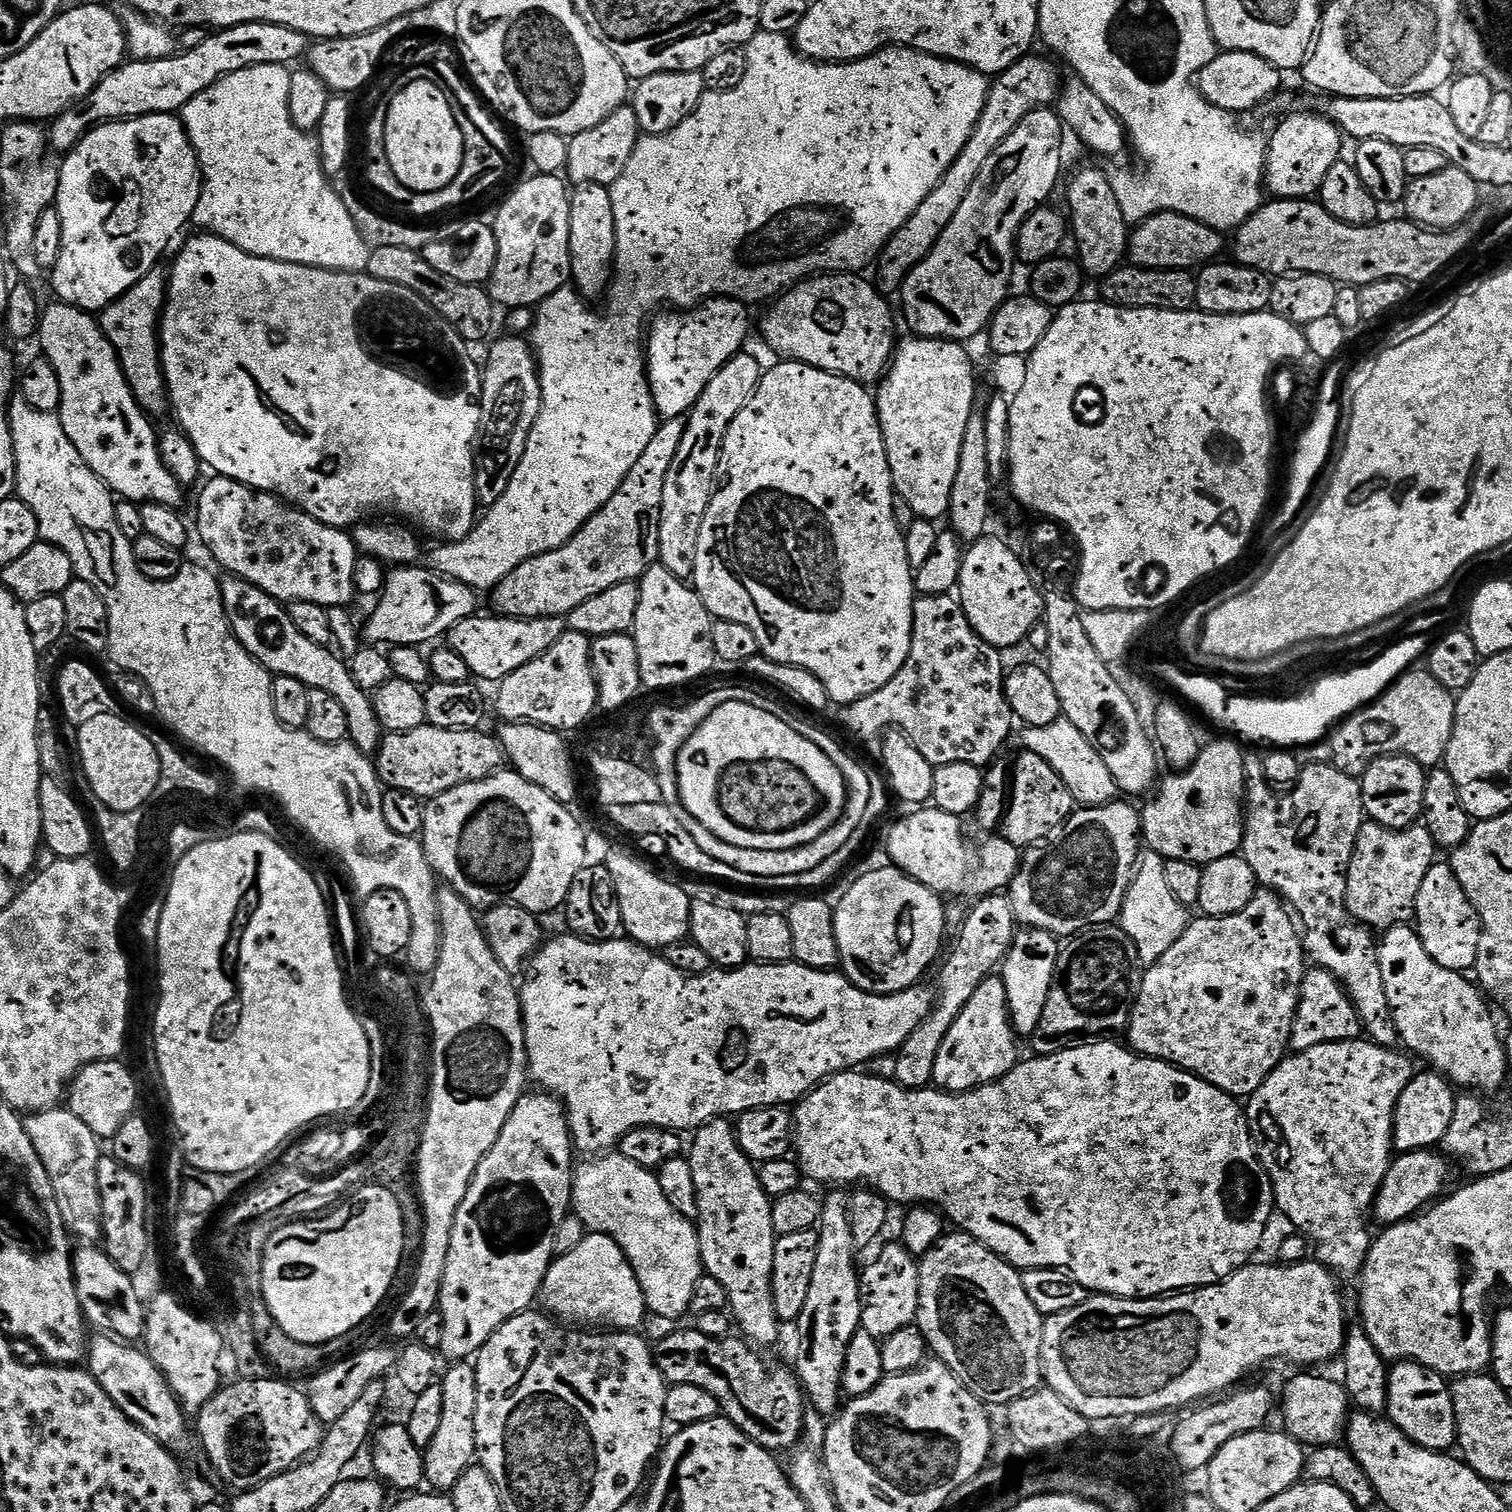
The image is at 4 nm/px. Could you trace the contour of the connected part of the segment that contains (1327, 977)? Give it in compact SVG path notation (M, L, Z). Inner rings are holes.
M1313 967L1305 971L1304 985L1300 991L1300 1005L1292 1027L1291 1051L1305 1052L1310 1050L1310 1046L1355 1040L1361 1032L1360 1019L1344 987L1325 968Z

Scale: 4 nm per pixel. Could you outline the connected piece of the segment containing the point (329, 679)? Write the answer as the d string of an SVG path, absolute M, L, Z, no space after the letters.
M225 575L220 580L220 593L232 633L263 668L276 676L293 676L308 689L326 690L326 694L338 698L342 710L346 710L348 740L352 745L365 754L374 754L380 749L382 729L372 705L372 696L354 682L347 663L343 659L340 661L329 645L310 642L310 638L305 638L298 631L298 626L290 622L288 609L281 601L242 578Z

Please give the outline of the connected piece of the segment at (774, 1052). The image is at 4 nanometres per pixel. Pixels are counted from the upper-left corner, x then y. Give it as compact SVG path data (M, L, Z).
M567 934L568 936L556 936L553 940L545 939L541 943L535 956L530 961L530 967L527 969L529 980L519 985L518 991L520 994L520 1009L524 1015L524 1041L526 1042L526 1054L528 1055L528 1074L531 1083L537 1089L543 1090L549 1094L555 1094L562 1101L565 1112L568 1113L568 1128L572 1131L572 1143L575 1151L588 1152L584 1154L604 1154L609 1150L615 1149L619 1145L620 1140L629 1132L631 1128L670 1128L674 1132L681 1134L687 1133L686 1130L695 1130L709 1124L711 1120L727 1117L729 1114L739 1114L742 1112L752 1112L756 1108L779 1108L781 1106L792 1106L797 1102L805 1099L809 1092L814 1092L816 1088L823 1084L830 1076L835 1076L838 1072L846 1072L849 1070L859 1069L864 1066L868 1060L876 1056L894 1054L902 1046L902 1042L906 1042L906 1038L910 1038L910 1034L914 1034L914 1030L923 1020L930 1014L934 1003L934 992L925 986L917 986L907 988L901 992L895 992L889 996L875 996L869 992L863 992L854 987L848 980L847 976L836 970L823 972L817 968L811 968L805 964L797 964L789 962L786 964L758 964L749 962L742 965L741 968L729 968L727 970L713 970L702 974L701 976L684 976L682 970L674 970L674 966L670 966L670 962L666 962L663 955L659 951L651 948L643 948L635 940L627 938L617 938L615 940L585 940L583 936L575 934Z

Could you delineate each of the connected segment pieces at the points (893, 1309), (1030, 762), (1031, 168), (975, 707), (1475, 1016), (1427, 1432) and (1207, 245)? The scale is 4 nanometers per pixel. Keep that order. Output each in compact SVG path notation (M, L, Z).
M903 1242L888 1244L876 1260L863 1265L860 1274L860 1294L864 1301L860 1315L860 1327L875 1340L883 1341L898 1330L916 1324L918 1314L918 1290L920 1289L920 1265L917 1257L909 1252Z
M1025 750L1020 754L1016 765L1010 768L1010 795L1004 810L1002 835L1023 850L1041 843L1049 833L1059 828L1072 815L1074 801L1062 778L1038 754Z
M1051 107L1033 108L1032 112L1018 122L1018 126L1008 135L1006 142L986 158L986 166L978 170L966 202L958 206L958 214L946 226L942 238L930 250L930 254L904 279L904 316L911 331L918 336L929 336L935 340L955 340L969 342L983 333L1000 305L1009 299L1008 287L1012 284L1012 263L1017 263L1016 231L1025 218L1056 188L1060 180L1060 163L1064 160L1064 136L1066 129L1060 115Z
M917 595L912 607L910 654L902 662L902 670L882 690L874 690L874 694L866 694L866 698L847 705L843 709L844 724L864 740L883 737L889 729L906 734L918 746L918 754L935 769L950 766L950 762L970 762L970 766L987 769L997 759L996 751L1007 742L1014 725L1012 707L1004 696L1006 667L1000 656L1001 649L990 646L970 626L955 595Z
M1399 924L1397 928L1387 929L1383 936L1378 944L1382 982L1386 982L1386 998L1390 998L1390 1010L1394 1014L1394 1022L1398 1026L1403 1047L1413 1057L1421 1056L1428 1063L1425 1065L1448 1077L1453 1085L1461 1089L1475 1090L1480 1094L1498 1091L1508 1076L1510 1061L1502 1033L1496 1029L1496 1020L1488 1009L1489 1001L1485 993L1471 979L1468 981L1467 975L1438 966L1438 962L1434 962L1434 958L1426 954L1420 941L1420 933L1415 927Z
M1402 1360L1391 1365L1388 1374L1387 1419L1406 1438L1431 1452L1448 1452L1457 1447L1454 1402L1449 1381L1441 1372L1430 1370L1416 1360Z
M1159 212L1131 229L1127 259L1138 268L1182 268L1196 270L1213 263L1226 248L1225 233L1206 226L1201 220L1177 212Z

